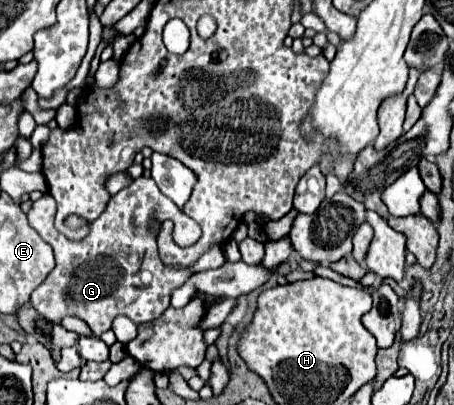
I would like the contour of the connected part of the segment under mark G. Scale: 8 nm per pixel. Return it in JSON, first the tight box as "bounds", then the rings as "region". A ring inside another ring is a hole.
{"bounds":[28,177,188,337],"region":[[[150,177],[134,179],[120,193],[112,195],[106,211],[88,225],[90,233],[78,243],[68,241],[54,229],[54,215],[56,201],[50,195],[34,201],[32,209],[28,211],[30,225],[54,249],[56,257],[56,269],[32,293],[30,299],[34,309],[44,319],[60,323],[58,319],[62,317],[78,317],[86,321],[98,337],[112,327],[116,315],[126,315],[136,325],[160,317],[170,305],[170,293],[186,283],[186,275],[178,275],[178,271],[168,269],[160,261],[156,249],[157,235],[151,232],[149,222],[155,219],[163,223],[167,219],[188,216],[160,193]]]}

